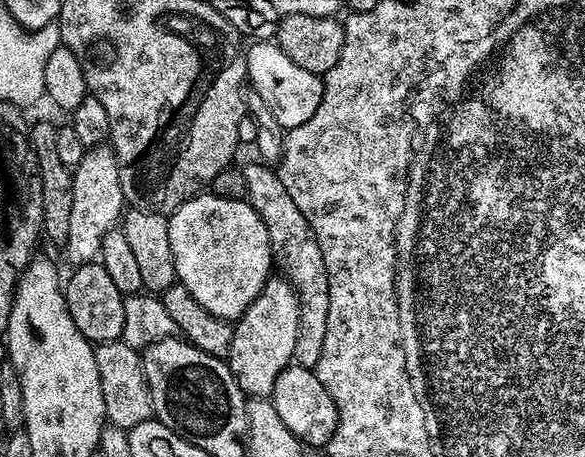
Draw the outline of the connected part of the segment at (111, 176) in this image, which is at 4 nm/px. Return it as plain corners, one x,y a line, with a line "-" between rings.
111,144
94,145
85,152
82,163
72,169
72,190
74,204
70,211
70,235
62,246
62,253
68,256
69,266
75,267
99,258
102,239
117,228
126,208
122,183
118,183
118,163

